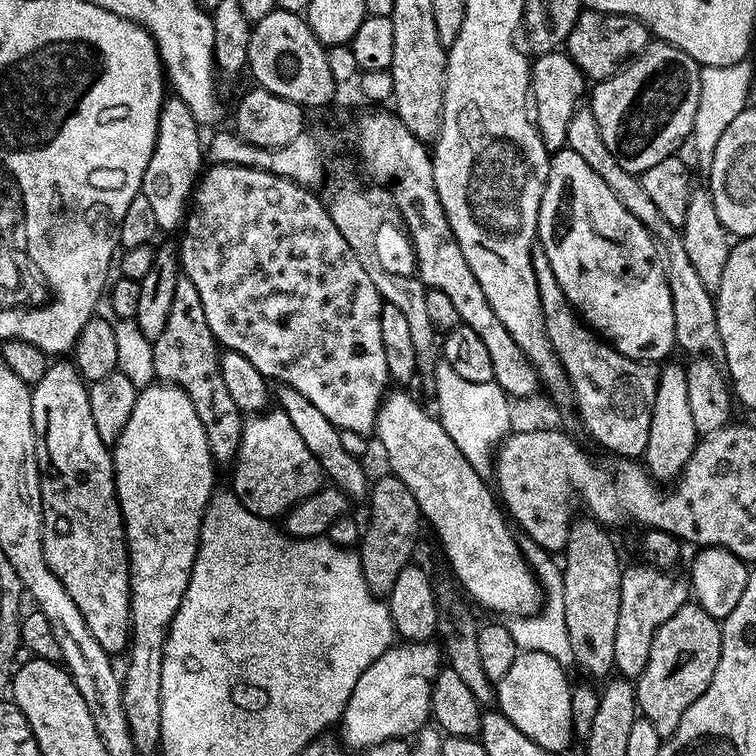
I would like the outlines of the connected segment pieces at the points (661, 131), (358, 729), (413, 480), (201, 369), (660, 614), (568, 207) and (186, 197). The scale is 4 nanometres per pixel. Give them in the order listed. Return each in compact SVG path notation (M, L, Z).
M652 42L620 71L591 85L590 107L594 122L598 122L598 130L602 130L602 142L606 142L610 154L618 158L618 166L622 166L622 170L639 174L650 170L650 166L655 166L657 162L662 162L662 158L677 155L681 151L680 143L683 140L685 143L691 137L694 114L698 114L700 69L701 65L697 64L694 58L690 58L690 54L678 50L672 44Z
M423 640L393 643L356 677L354 690L348 693L348 702L338 721L339 739L349 749L363 750L378 742L415 737L432 715L432 683L441 667L439 643Z
M408 390L396 391L400 392L389 391L380 404L374 436L384 447L391 475L406 482L418 502L421 517L432 523L457 582L482 607L501 612L501 617L537 615L546 603L546 593L524 561L512 537L513 525L490 484L488 489L484 481L487 479L466 462L462 450L454 446L454 438L446 434L431 411L428 413Z
M181 275L180 281L174 286L174 303L170 306L170 318L166 318L162 334L158 334L158 338L152 341L152 349L156 380L186 390L190 402L194 402L194 410L198 410L198 418L202 418L213 460L235 461L245 417L226 390L220 369L221 349L210 330L210 322L206 322L202 298L198 298L194 282L190 282L186 275Z
M637 562L633 568L625 567L620 577L622 586L622 602L618 606L618 631L614 634L614 662L613 669L621 677L635 678L646 670L646 661L650 658L650 642L654 642L654 634L666 618L674 618L683 604L690 600L690 580L687 575L675 576L672 570L653 568L651 564Z
M567 146L561 148L559 152L551 153L548 166L548 185L542 194L542 206L538 214L536 230L538 242L546 250L546 258L550 258L550 270L554 270L554 278L558 278L558 286L562 286L566 298L593 332L607 340L622 354L626 354L626 358L655 364L668 358L666 356L676 348L674 302L670 299L670 290L665 281L663 265L652 257L652 249L656 247L656 241L642 226L642 222L638 222L638 218L634 218L634 214L630 214L630 210L626 210L626 206L622 206L622 202L618 202L618 198L614 198L614 190L610 190L610 186L606 186L606 182L602 182L602 178L598 178L598 174L594 174L594 170L590 170L590 166L586 166L584 159L579 154L574 154L574 150L570 150Z
M176 94L169 95L160 111L154 150L140 187L142 195L150 201L154 222L161 233L172 232L176 227L177 231L185 223L194 189L206 164L206 148L202 140L200 144L200 132L201 125L197 124L194 114L190 114L186 102Z

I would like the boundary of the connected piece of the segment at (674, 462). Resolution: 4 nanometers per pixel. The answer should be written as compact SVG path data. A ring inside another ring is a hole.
M665 363L659 369L654 394L654 410L650 414L650 438L642 457L648 475L657 482L672 482L684 471L690 454L694 454L698 437L690 414L690 401L686 391L686 367L681 364Z

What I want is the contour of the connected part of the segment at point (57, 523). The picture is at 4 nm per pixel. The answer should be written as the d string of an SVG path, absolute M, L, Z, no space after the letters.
M49 363L42 382L31 385L32 421L36 435L36 457L40 467L40 493L44 511L42 550L46 554L46 566L54 570L58 582L66 586L66 594L74 606L86 618L90 634L110 654L123 653L129 647L132 634L132 587L128 569L128 539L124 536L124 519L116 497L116 479L109 445L98 438L94 418L90 414L88 384L76 371L75 363Z

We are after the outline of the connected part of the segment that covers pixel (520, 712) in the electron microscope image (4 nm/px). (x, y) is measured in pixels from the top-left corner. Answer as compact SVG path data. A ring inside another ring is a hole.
M520 652L514 658L514 666L510 666L506 678L495 685L498 711L515 728L522 730L526 738L538 742L538 746L553 754L566 751L574 741L570 714L573 685L568 684L568 675L562 665L550 658L550 654Z

